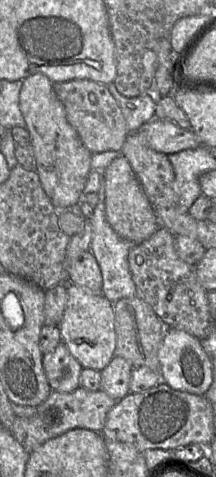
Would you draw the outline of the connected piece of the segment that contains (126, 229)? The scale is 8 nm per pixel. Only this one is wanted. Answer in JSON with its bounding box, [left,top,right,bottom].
[104,154,159,244]

